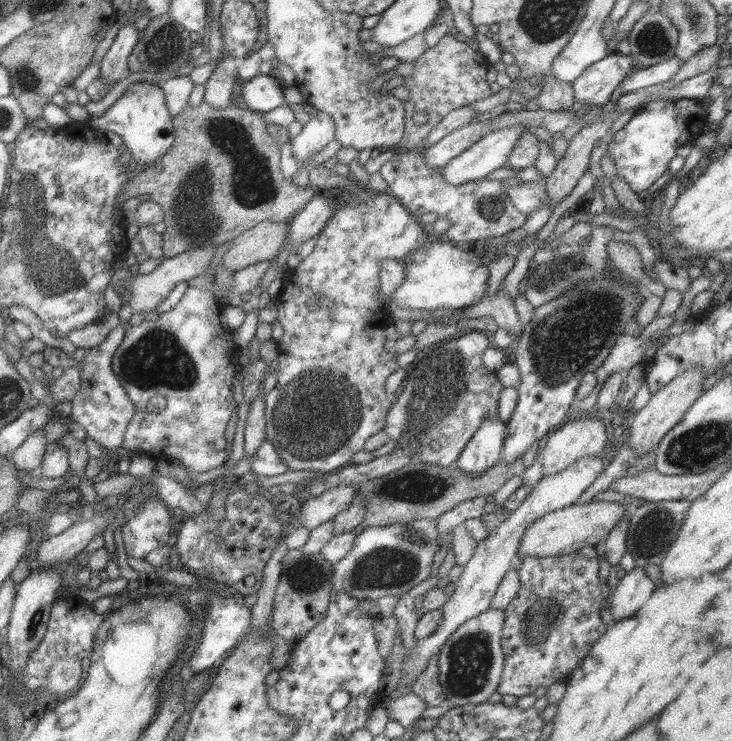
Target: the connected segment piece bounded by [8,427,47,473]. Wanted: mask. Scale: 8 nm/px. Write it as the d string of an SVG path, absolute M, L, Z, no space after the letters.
M45 427L31 432L31 434L8 455L11 464L13 464L17 470L29 471L31 473L38 471L43 453L45 453L46 444Z

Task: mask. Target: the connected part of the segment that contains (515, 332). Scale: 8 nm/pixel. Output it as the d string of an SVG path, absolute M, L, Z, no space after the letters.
M503 290L492 297L481 297L479 301L469 305L465 316L476 318L484 315L493 319L492 327L501 327L507 330L514 338L519 338L522 325L519 322L513 301Z

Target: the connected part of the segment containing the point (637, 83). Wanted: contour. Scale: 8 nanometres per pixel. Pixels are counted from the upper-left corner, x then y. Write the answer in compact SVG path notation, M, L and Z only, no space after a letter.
M674 56L668 60L647 67L636 67L629 75L625 76L616 86L615 96L629 93L652 85L664 84L676 75L681 62Z

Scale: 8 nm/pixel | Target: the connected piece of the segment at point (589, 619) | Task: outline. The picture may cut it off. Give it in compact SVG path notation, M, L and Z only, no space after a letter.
M593 545L563 556L525 556L516 561L514 567L520 586L515 597L503 609L505 621L501 627L501 648L504 666L497 692L519 697L533 694L539 686L547 688L555 682L565 683L572 676L577 662L589 653L598 636L606 630L599 609L606 603L610 589L597 577L599 564Z

